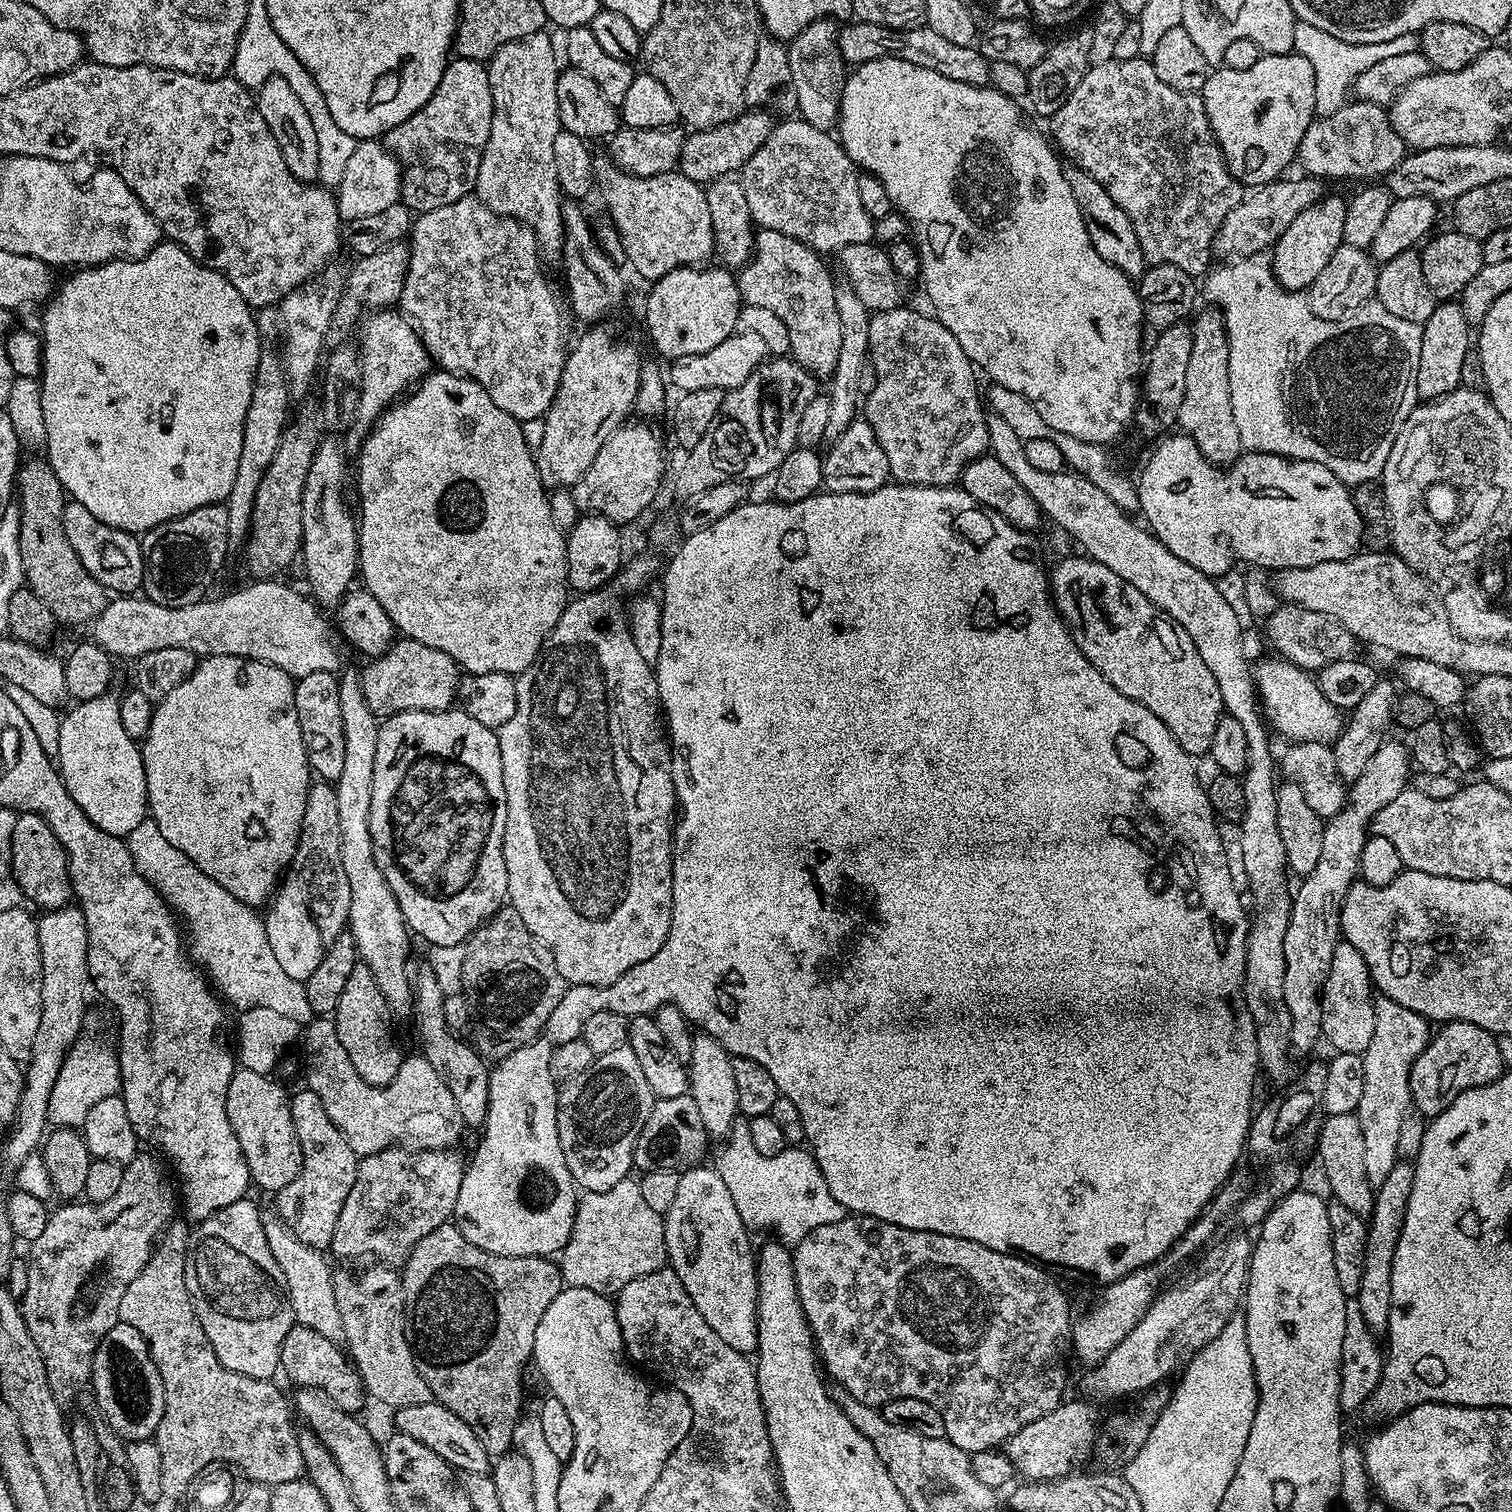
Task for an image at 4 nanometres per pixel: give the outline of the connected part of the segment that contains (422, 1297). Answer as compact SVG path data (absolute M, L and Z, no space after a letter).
M449 1222L438 1226L438 1230L430 1230L426 1238L422 1238L408 1255L402 1265L402 1279L404 1281L404 1318L408 1330L408 1345L412 1348L412 1357L418 1366L418 1374L426 1378L426 1386L430 1386L433 1400L437 1400L446 1410L454 1410L466 1426L470 1426L482 1442L489 1457L495 1458L512 1448L514 1426L519 1422L522 1409L520 1409L520 1388L516 1383L524 1372L524 1363L532 1360L534 1350L534 1334L538 1330L538 1322L542 1322L542 1314L546 1314L546 1306L558 1298L561 1288L565 1287L564 1275L561 1274L555 1259L547 1256L495 1256L478 1246L474 1246L460 1233L455 1223Z

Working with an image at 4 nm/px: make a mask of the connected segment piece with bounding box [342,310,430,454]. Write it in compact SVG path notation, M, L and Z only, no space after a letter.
M376 310L363 321L360 328L360 397L356 421L343 433L345 453L359 453L365 436L374 425L430 371L430 357L411 320L396 310Z

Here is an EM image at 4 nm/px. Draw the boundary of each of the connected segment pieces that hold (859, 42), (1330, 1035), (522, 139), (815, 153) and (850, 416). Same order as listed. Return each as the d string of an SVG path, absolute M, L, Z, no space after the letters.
M851 22L839 29L836 46L845 65L865 64L874 58L902 58L906 62L914 62L914 66L922 66L926 70L934 70L934 74L942 74L942 78L954 78L954 82L967 84L989 83L990 61L980 53L976 46L957 46L947 38L942 38L938 30L927 26L909 26L906 28L887 28L870 22Z
M1346 939L1334 946L1334 958L1330 958L1330 974L1324 983L1324 991L1320 993L1320 1005L1320 1030L1332 1050L1356 1055L1364 1053L1370 1046L1370 1038L1374 1038L1374 985L1366 958L1362 958Z
M547 31L530 34L502 46L487 65L492 91L490 138L484 147L474 195L498 216L527 224L545 253L561 251L564 243L562 193L554 170L554 137L562 131L558 118L558 78L562 68L555 64L551 38Z
M786 118L773 127L770 137L744 164L740 181L752 221L759 229L776 230L827 254L832 250L839 251L846 245L869 243L874 238L875 221L872 221L859 200L859 175L857 165L829 131L814 127L803 118Z
M847 286L836 289L836 305L838 318L842 321L842 347L838 354L838 362L834 374L830 378L832 389L826 392L830 402L830 415L828 415L825 441L833 442L844 433L846 428L858 419L858 400L861 395L858 390L858 378L862 378L862 366L869 363L870 353L870 313L868 308L862 306L858 294Z

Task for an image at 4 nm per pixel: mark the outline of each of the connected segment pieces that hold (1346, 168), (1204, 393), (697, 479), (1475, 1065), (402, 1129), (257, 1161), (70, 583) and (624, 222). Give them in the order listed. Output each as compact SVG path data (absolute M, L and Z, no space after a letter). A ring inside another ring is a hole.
M1369 100L1345 102L1341 108L1334 110L1334 114L1313 119L1312 124L1302 134L1302 142L1298 153L1298 164L1304 167L1303 171L1313 178L1336 178L1338 180L1364 180L1382 178L1402 162L1406 155L1406 145L1402 138L1392 128L1388 120L1388 113L1381 105L1372 104Z
M1212 311L1204 312L1200 317L1197 315L1190 324L1192 345L1186 369L1186 394L1182 394L1178 428L1196 443L1207 460L1217 466L1224 466L1241 455L1242 445L1238 422L1234 422L1234 406L1230 406L1230 346L1226 326L1223 315L1219 311Z
M780 358L775 363L777 380L768 384L767 378L757 371L750 374L742 386L725 392L710 430L702 434L702 442L698 442L698 446L687 449L685 456L688 457L680 464L680 473L676 476L678 495L695 498L722 482L753 482L759 476L771 477L785 456L797 447L800 411L818 395L817 381L791 358ZM767 388L776 392L777 405L760 401Z
M1449 1020L1440 1033L1433 1035L1428 1045L1418 1054L1410 1070L1410 1088L1415 1111L1420 1111L1424 1118L1442 1114L1462 1094L1471 1088L1493 1084L1506 1071L1502 1054L1498 1051L1498 1042L1492 1033L1474 1026L1474 1022Z
M316 1018L303 1029L304 1058L302 1057L302 1074L306 1079L306 1086L322 1101L322 1107L330 1116L330 1122L338 1126L342 1138L350 1142L350 1150L354 1150L357 1158L370 1154L378 1154L387 1148L402 1147L413 1150L448 1150L453 1147L460 1136L462 1121L458 1114L458 1105L454 1102L454 1094L438 1078L438 1070L426 1062L422 1054L416 1056L405 1055L400 1061L398 1074L384 1088L372 1088L358 1078L358 1072L350 1062L346 1050L342 1050L342 1042L338 1042L336 1021L332 1018Z
M240 1066L233 1072L230 1086L226 1090L226 1118L230 1118L230 1126L238 1138L238 1146L242 1146L251 1183L255 1187L257 1184L262 1191L269 1194L278 1193L290 1186L290 1182L294 1182L294 1178L298 1178L302 1170L302 1146L298 1142L294 1118L290 1114L290 1092L279 1084L279 1079L272 1079L271 1075L255 1073Z
M25 459L16 474L15 491L18 493L20 505L20 549L24 559L24 578L27 587L31 588L34 594L38 594L38 598L42 598L42 602L46 602L46 606L50 606L50 610L56 615L56 619L61 625L91 625L96 617L102 614L110 596L106 589L92 577L90 570L86 570L82 566L82 562L78 562L78 554L74 554L74 546L70 546L70 542L66 538L66 530L62 530L66 493L47 459Z
M597 155L594 160L594 180L598 185L598 196L608 203L608 216L620 235L620 244L624 247L624 256L632 263L638 275L649 272L652 278L664 276L675 268L695 268L704 266L713 259L716 251L714 226L710 222L710 206L707 191L695 184L678 170L663 172L657 176L632 176L622 172L607 155Z

